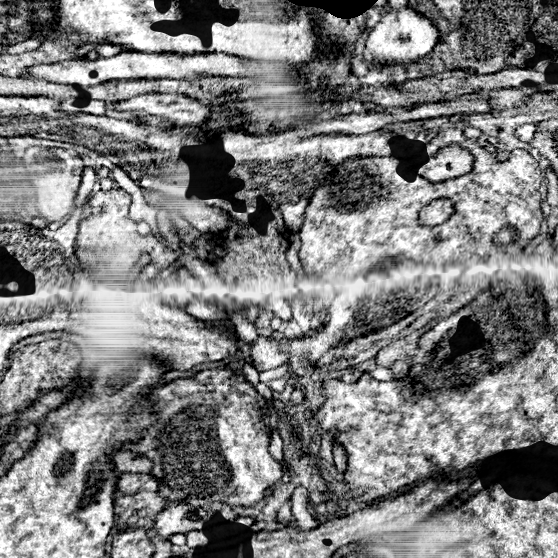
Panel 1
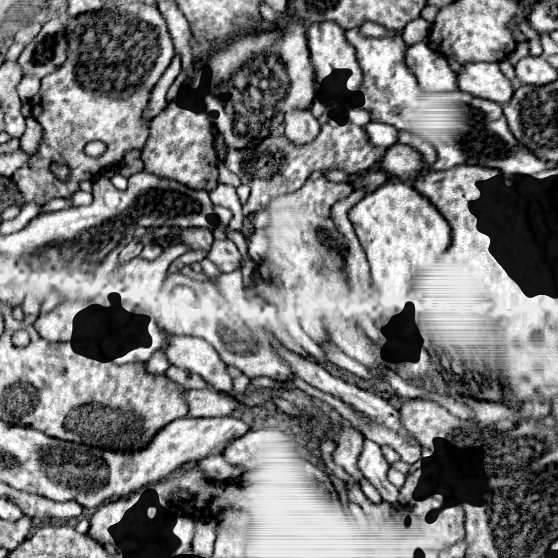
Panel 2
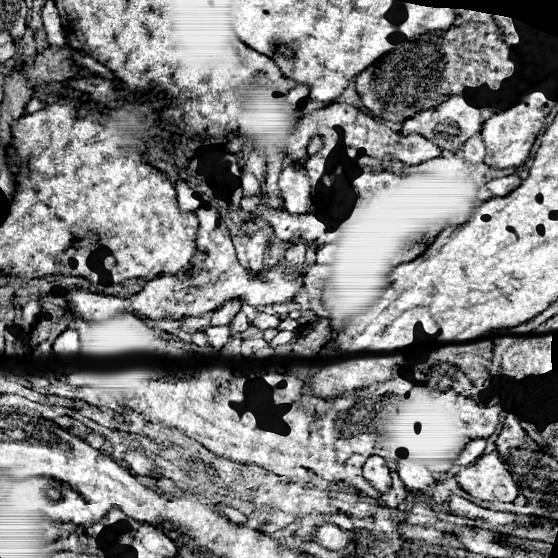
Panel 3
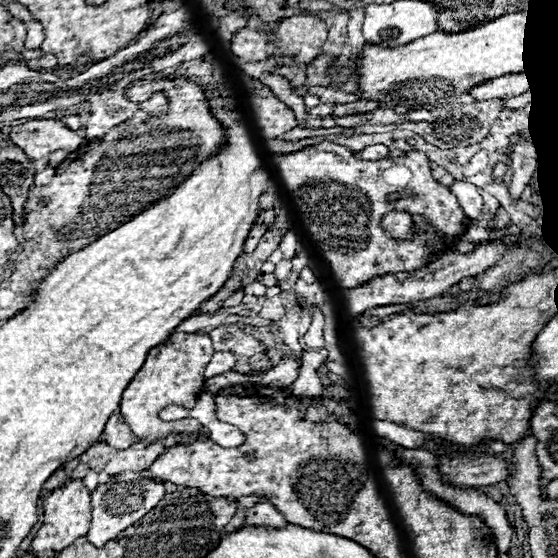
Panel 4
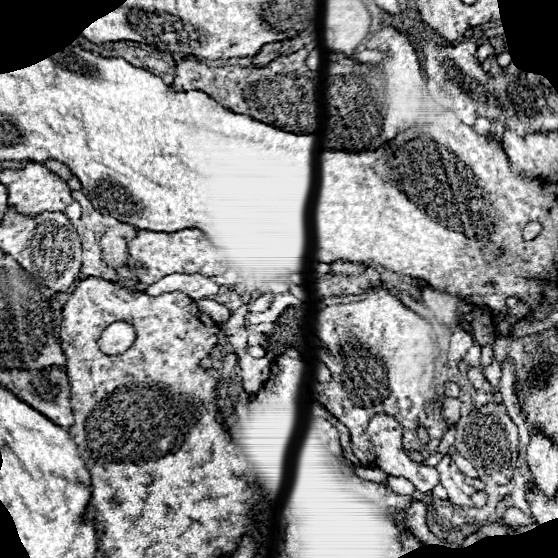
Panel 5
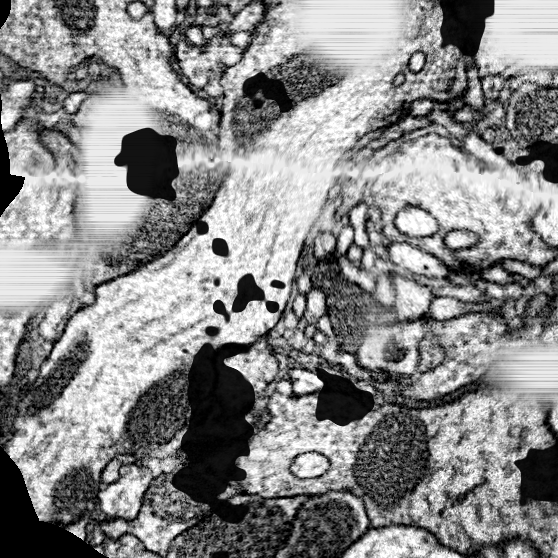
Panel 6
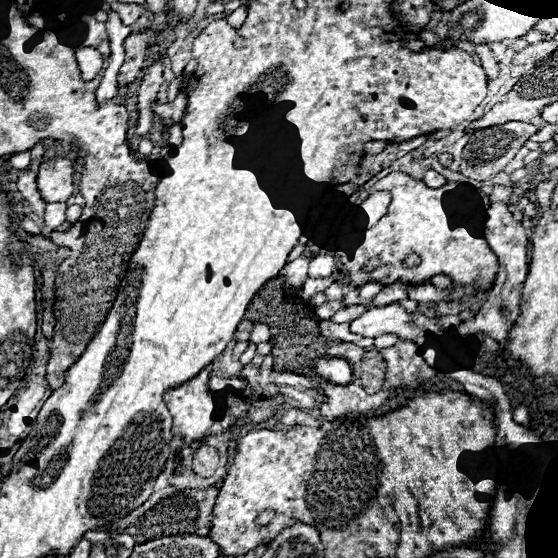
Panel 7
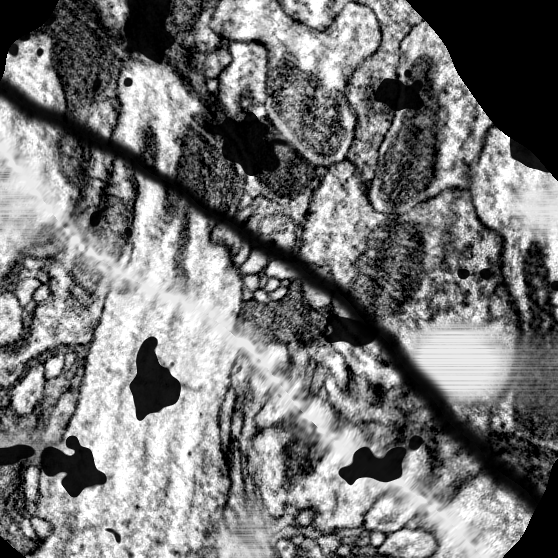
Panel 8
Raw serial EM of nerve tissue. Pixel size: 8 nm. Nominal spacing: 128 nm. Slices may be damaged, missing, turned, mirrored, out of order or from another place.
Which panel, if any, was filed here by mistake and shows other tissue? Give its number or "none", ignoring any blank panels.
2

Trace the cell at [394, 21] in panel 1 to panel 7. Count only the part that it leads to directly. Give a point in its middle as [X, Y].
[494, 17]

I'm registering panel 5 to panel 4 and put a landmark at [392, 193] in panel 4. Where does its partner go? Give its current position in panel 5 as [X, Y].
[412, 412]

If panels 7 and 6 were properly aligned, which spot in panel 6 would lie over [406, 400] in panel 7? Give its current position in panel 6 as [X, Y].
[463, 377]

